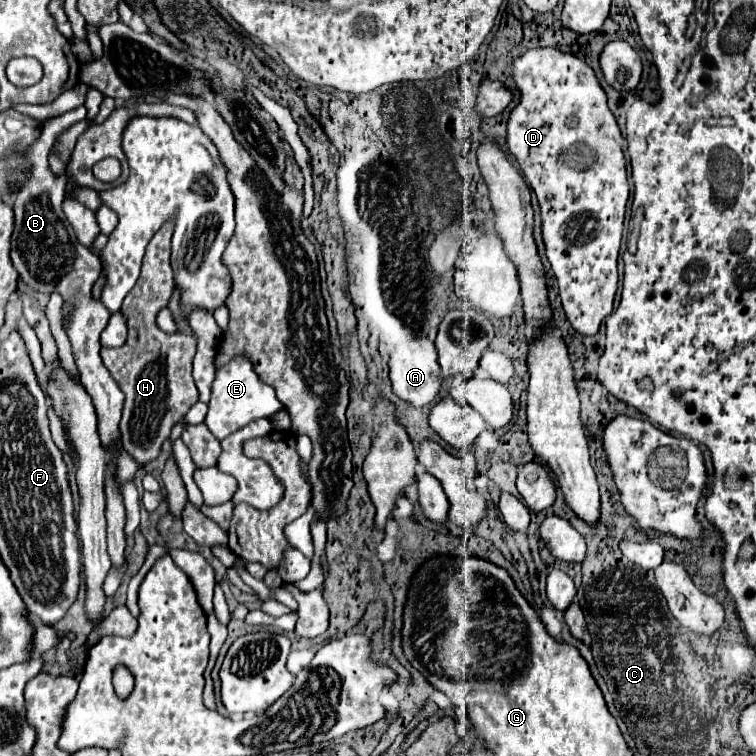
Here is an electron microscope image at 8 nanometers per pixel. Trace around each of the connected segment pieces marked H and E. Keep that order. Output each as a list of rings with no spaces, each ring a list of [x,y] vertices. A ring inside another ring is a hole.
[[[167,221],[147,245],[139,281],[125,297],[121,309],[129,327],[129,337],[125,345],[119,349],[101,347],[101,359],[105,367],[109,369],[111,377],[119,383],[119,387],[125,393],[120,421],[121,443],[123,449],[139,463],[139,467],[158,457],[162,444],[169,439],[172,427],[187,415],[187,411],[199,399],[199,391],[195,387],[192,376],[192,363],[195,357],[195,345],[197,345],[195,337],[169,335],[161,331],[155,323],[157,313],[169,305],[169,299],[175,289],[173,269],[169,263],[171,237],[173,237],[173,223]],[[155,335],[161,337],[161,343],[157,343]],[[143,419],[151,419],[151,425],[161,425],[156,437],[149,439],[145,444],[143,444]]]
[[[235,357],[215,373],[215,381],[211,385],[209,411],[205,415],[205,425],[221,441],[255,419],[261,419],[261,417],[273,419],[275,413],[279,411],[283,411],[283,405],[275,397],[275,389],[257,377],[251,361],[247,361],[245,357]]]

